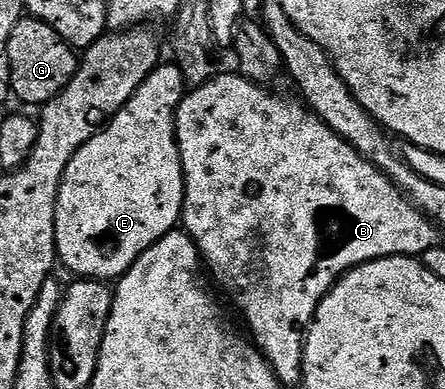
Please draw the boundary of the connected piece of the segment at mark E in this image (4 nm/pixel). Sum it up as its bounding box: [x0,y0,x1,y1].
[55,61,185,281]

